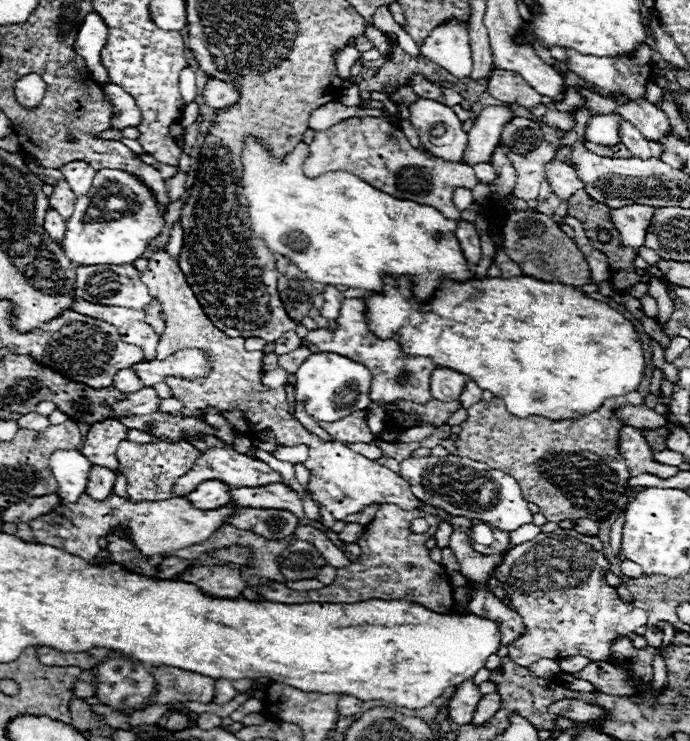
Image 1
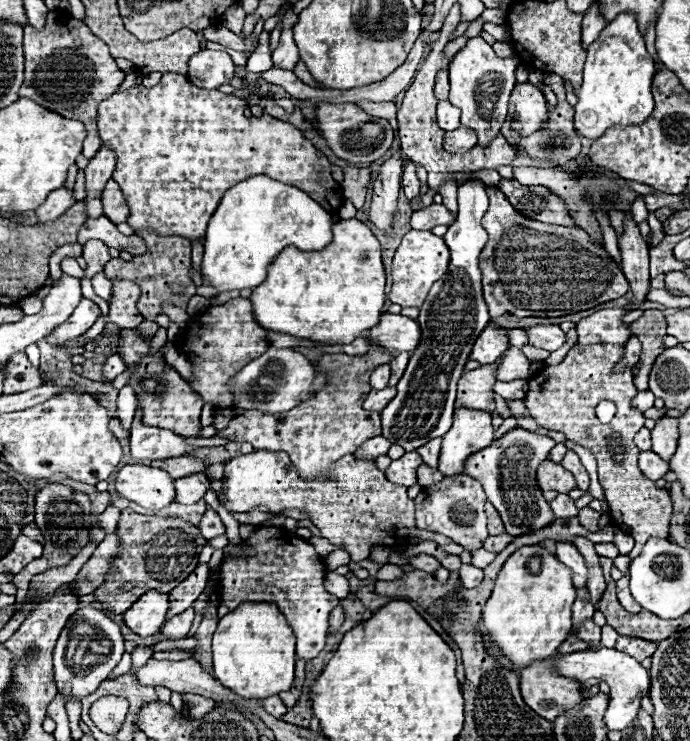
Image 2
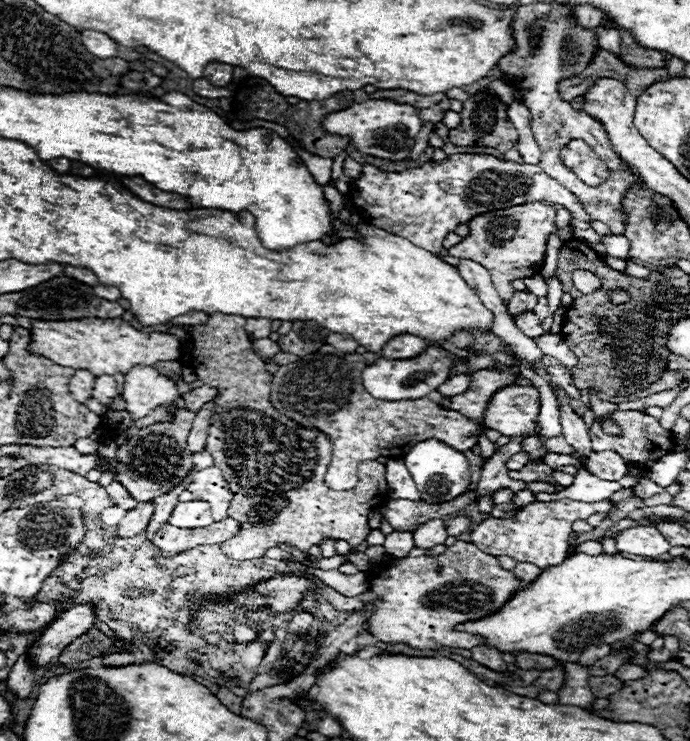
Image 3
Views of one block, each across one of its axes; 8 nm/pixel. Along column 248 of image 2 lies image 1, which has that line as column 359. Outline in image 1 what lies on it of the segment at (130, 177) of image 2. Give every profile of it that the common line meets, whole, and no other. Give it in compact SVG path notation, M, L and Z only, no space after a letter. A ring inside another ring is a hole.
M364 116L348 118L334 124L328 130L314 134L310 144L310 156L304 162L304 172L312 178L324 172L352 172L364 178L370 186L376 186L390 196L400 200L412 200L418 204L428 204L440 210L446 218L458 220L460 212L452 202L456 188L472 190L478 184L474 170L466 164L448 162L434 156L430 150L416 150L404 136L402 130L394 128L384 116Z

